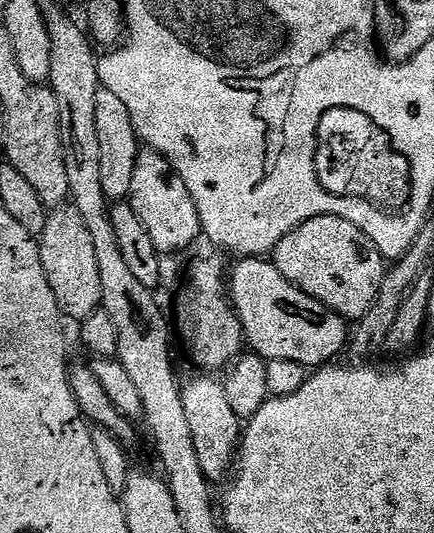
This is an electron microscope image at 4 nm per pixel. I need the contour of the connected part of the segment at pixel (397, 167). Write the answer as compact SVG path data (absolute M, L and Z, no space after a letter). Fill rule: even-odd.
M327 109L327 113L323 113L319 117L319 129L311 132L312 138L317 144L317 153L315 162L318 172L325 173L329 171L329 191L333 195L346 195L352 197L354 193L365 193L373 199L379 199L387 205L395 205L399 200L399 191L396 186L389 184L389 179L396 180L406 168L405 159L396 159L397 155L389 151L383 131L369 119L363 117L359 113L353 111L345 111L343 109Z

